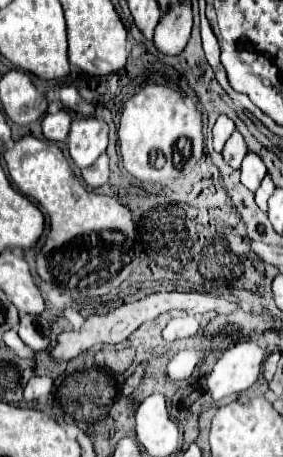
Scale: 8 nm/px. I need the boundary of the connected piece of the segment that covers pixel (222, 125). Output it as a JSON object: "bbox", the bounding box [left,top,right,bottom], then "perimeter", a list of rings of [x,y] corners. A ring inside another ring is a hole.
{"bbox":[213,114,235,152],"perimeter":[[[221,114],[221,116],[217,118],[215,126],[213,126],[213,148],[215,148],[217,152],[223,150],[223,144],[225,144],[227,138],[233,134],[233,130],[235,130],[233,120],[231,120],[229,116]]]}

